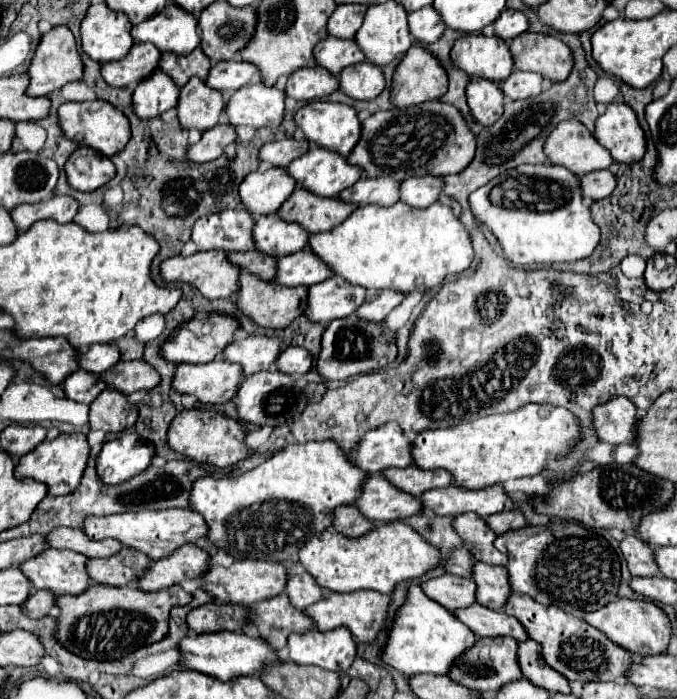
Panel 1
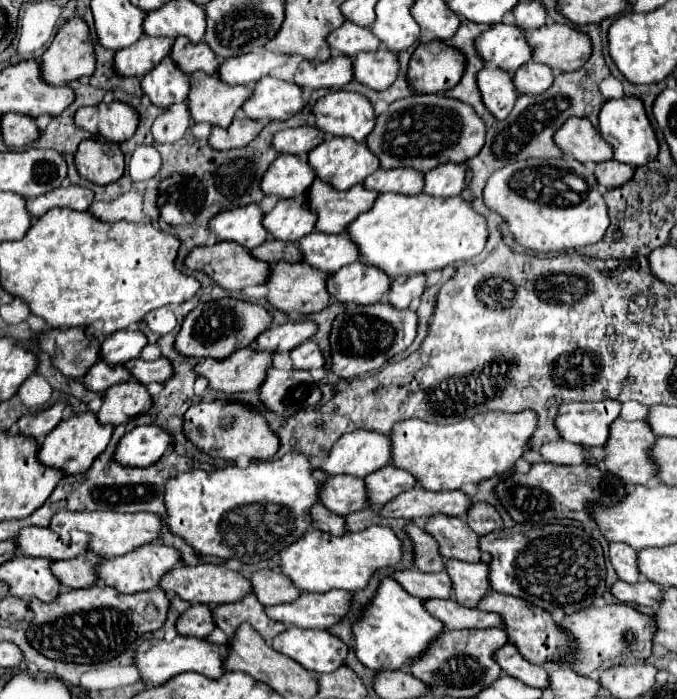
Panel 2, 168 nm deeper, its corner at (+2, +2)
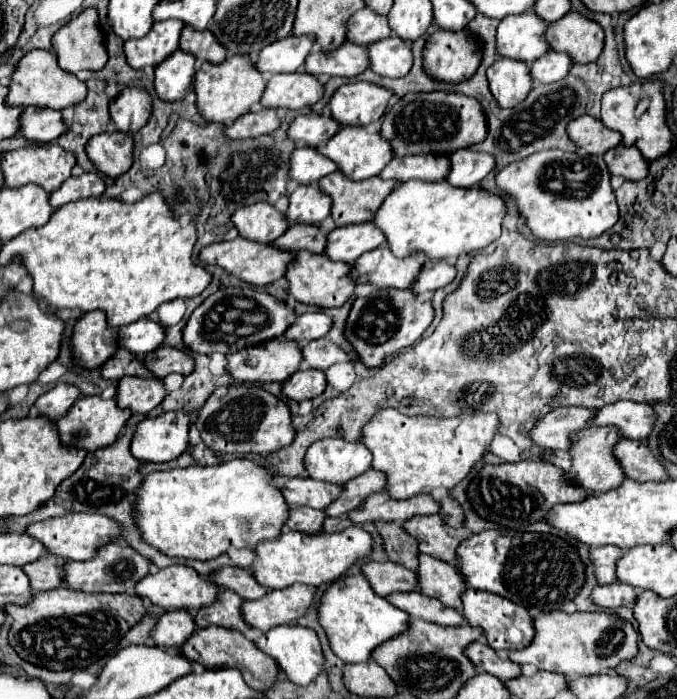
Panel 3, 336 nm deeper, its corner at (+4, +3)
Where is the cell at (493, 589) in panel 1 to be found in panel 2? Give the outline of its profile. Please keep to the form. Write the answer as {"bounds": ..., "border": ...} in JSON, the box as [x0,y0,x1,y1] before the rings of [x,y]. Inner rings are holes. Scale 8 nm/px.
{"bounds":[446,560,488,608],"border":[[[446,560],[446,572],[452,580],[452,598],[468,608],[474,608],[488,592],[486,564],[468,564],[460,560]]]}

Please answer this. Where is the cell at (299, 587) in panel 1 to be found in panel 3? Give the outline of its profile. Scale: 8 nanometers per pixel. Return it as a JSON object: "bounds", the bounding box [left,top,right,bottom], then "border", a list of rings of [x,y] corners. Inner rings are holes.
{"bounds":[214,567,270,601],"border":[[[222,567],[222,569],[218,569],[214,583],[220,585],[222,589],[236,591],[246,601],[262,599],[262,595],[266,595],[266,591],[270,591],[268,587],[262,587],[258,583],[258,579],[254,579],[254,573],[250,569],[242,569],[242,567]]]}

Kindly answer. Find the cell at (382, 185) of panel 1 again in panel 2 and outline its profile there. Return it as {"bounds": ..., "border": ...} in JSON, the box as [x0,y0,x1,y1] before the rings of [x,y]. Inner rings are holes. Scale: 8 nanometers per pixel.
{"bounds":[364,168,424,194],"border":[[[378,168],[364,186],[376,192],[400,192],[400,194],[420,194],[424,188],[424,172],[414,168]]]}

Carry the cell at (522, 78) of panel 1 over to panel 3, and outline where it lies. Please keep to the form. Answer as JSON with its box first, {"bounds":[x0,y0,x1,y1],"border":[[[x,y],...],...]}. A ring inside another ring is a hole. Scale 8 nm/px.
{"bounds":[530,51,572,83],"border":[[[548,51],[546,55],[542,55],[530,65],[530,75],[534,83],[554,83],[562,79],[570,71],[570,67],[572,67],[572,61],[566,53]]]}

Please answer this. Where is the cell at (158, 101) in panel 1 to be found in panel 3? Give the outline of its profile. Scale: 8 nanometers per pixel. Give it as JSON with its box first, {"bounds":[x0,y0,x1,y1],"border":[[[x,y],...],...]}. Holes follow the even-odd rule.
{"bounds":[154,51,194,101],"border":[[[174,51],[168,59],[156,65],[154,89],[162,101],[180,101],[192,89],[194,57],[184,51]]]}

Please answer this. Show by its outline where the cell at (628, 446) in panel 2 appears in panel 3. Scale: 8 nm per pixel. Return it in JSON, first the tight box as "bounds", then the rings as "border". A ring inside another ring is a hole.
{"bounds":[568,427,626,493],"border":[[[586,427],[578,433],[572,435],[572,467],[568,471],[568,477],[576,483],[576,485],[582,485],[594,493],[600,493],[600,491],[610,491],[614,487],[620,487],[622,481],[626,479],[626,473],[622,471],[622,465],[616,461],[616,455],[614,455],[614,447],[616,443],[622,439],[622,435],[618,435],[618,429],[616,427]]]}

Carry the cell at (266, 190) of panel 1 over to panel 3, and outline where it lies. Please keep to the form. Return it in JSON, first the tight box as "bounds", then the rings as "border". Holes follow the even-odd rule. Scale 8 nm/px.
{"bounds":[288,145,338,185],"border":[[[298,145],[290,155],[288,177],[290,181],[296,181],[300,185],[318,185],[318,179],[336,169],[338,167],[330,159],[316,153],[314,147]]]}

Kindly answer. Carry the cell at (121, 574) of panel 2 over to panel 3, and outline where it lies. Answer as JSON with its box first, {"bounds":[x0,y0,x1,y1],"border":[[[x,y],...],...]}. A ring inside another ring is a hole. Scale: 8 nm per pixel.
{"bounds":[64,543,152,593],"border":[[[110,543],[100,547],[98,555],[90,561],[72,561],[72,563],[68,561],[64,569],[66,571],[64,583],[66,587],[72,587],[76,591],[86,591],[86,593],[134,593],[136,583],[148,575],[150,567],[152,561],[140,555],[130,545]]]}

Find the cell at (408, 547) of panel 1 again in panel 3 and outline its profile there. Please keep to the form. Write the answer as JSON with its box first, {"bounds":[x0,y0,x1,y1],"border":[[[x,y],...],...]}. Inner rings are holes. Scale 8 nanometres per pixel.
{"bounds":[252,525,374,589],"border":[[[352,525],[340,533],[300,533],[300,531],[286,531],[276,541],[262,541],[256,547],[258,559],[252,563],[254,577],[258,583],[270,587],[270,589],[282,589],[290,587],[294,583],[304,585],[324,585],[334,583],[340,579],[358,559],[364,559],[372,553],[374,539],[368,531],[364,531],[358,525]]]}

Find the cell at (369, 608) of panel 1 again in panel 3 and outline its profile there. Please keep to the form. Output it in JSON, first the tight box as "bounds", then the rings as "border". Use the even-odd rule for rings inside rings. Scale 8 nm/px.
{"bounds":[242,583,316,631],"border":[[[294,583],[286,589],[276,589],[256,601],[246,601],[242,605],[244,619],[260,631],[270,631],[278,625],[290,625],[304,617],[310,607],[314,607],[316,587],[306,587]]]}

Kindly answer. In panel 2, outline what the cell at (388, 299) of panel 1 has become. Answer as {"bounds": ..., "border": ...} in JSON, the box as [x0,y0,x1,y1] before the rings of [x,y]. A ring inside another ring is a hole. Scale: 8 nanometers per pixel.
{"bounds":[388,274,426,308],"border":[[[426,274],[396,278],[388,292],[388,300],[390,304],[396,304],[396,308],[408,308],[408,304],[414,298],[422,296],[424,286],[426,286]]]}

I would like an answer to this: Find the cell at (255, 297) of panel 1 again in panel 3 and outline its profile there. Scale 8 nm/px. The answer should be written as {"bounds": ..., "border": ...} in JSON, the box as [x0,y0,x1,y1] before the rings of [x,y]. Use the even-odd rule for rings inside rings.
{"bounds":[286,251,354,307],"border":[[[300,251],[294,255],[294,261],[286,269],[286,281],[288,281],[288,295],[292,295],[296,301],[316,307],[340,307],[344,301],[348,301],[354,293],[354,281],[348,277],[350,265],[348,263],[334,263],[326,255],[314,255],[308,251]]]}

